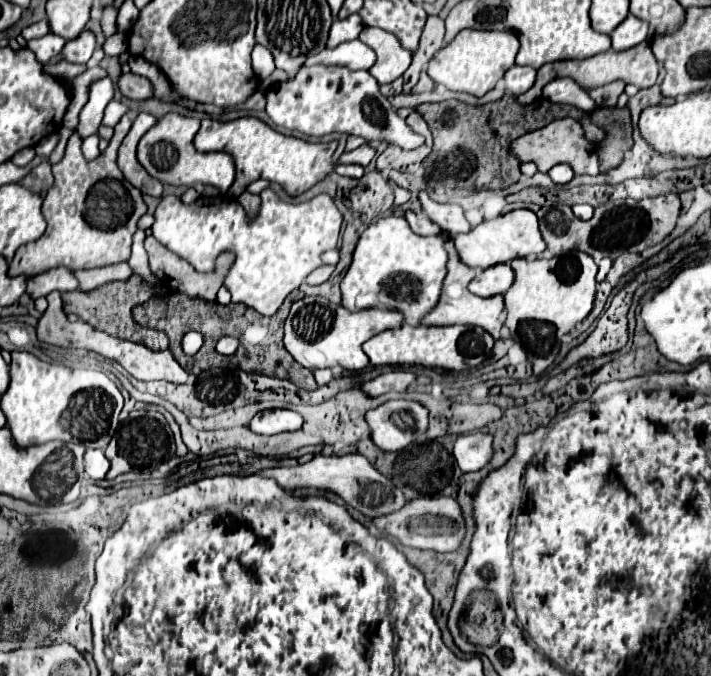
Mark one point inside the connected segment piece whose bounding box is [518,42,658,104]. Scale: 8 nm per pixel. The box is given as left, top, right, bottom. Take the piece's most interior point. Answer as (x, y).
(637, 66)

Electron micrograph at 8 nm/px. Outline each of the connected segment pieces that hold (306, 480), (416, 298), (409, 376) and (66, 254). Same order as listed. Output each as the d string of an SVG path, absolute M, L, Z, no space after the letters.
M316 454L306 464L298 464L298 466L290 466L290 468L268 468L268 470L258 470L256 474L276 480L276 484L280 484L280 488L284 488L288 492L292 492L296 488L318 488L318 490L334 492L346 504L350 504L354 510L362 512L368 518L396 512L406 504L402 490L396 488L390 478L382 476L362 454L344 454L344 456Z
M402 216L380 218L362 232L352 252L352 262L340 284L342 306L350 312L364 308L400 310L406 324L418 326L422 316L440 300L446 260L448 254L440 234L418 236L408 228L408 222Z
M386 372L386 374L380 374L376 376L374 380L368 380L368 382L362 382L360 384L360 390L362 392L368 392L368 396L380 396L384 392L390 392L390 390L398 390L398 392L404 392L408 386L412 386L416 380L416 376L412 372Z
M124 116L114 126L114 136L108 140L106 150L90 162L80 152L82 138L76 132L70 136L64 158L52 166L56 182L42 202L42 216L48 224L46 232L36 242L18 248L14 260L10 262L8 276L36 276L58 266L70 270L88 270L128 262L136 222L146 212L142 192L122 178L122 172L116 164L118 146L128 134L130 126L132 120Z

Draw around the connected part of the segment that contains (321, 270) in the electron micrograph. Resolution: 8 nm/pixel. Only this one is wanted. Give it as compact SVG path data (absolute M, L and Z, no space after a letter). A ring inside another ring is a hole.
M323 265L310 273L305 279L305 282L309 285L320 285L332 274L332 272L334 272L334 270L335 266Z

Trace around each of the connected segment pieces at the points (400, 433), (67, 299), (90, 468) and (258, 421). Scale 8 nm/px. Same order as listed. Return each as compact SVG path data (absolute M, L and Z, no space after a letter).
M390 400L366 412L372 442L384 452L398 452L428 428L428 412L420 402Z
M132 276L126 282L110 282L106 286L100 286L92 292L64 292L62 294L62 302L64 302L64 312L72 312L76 314L80 320L88 322L94 328L100 328L102 332L122 338L122 340L132 340L132 342L140 342L152 350L166 350L168 348L168 338L164 332L158 330L150 330L150 328L142 328L140 324L136 324L132 320L132 308L146 302L150 296L160 296L160 294L168 294L166 288L154 288L148 282L142 282L142 278Z
M86 450L84 464L86 464L86 474L92 480L102 480L110 468L110 462L104 456L104 450Z
M264 410L256 414L250 428L256 434L280 434L288 430L298 430L302 426L302 416L292 410Z

